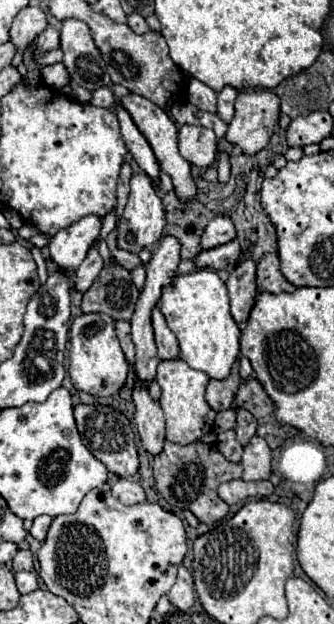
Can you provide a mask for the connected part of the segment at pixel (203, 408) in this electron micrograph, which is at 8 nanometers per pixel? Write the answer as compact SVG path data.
M164 360L158 364L156 380L162 388L158 402L166 416L166 440L174 444L190 444L214 428L216 412L204 400L204 390L210 380L204 372L190 368L184 360Z

